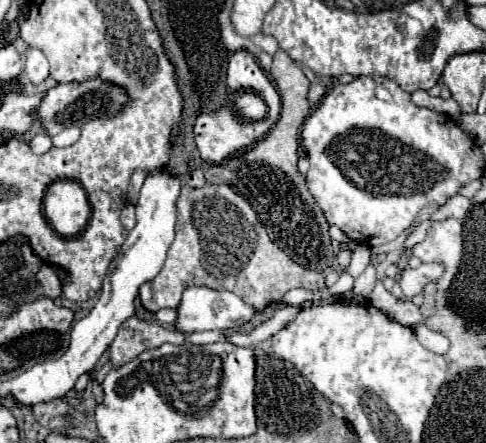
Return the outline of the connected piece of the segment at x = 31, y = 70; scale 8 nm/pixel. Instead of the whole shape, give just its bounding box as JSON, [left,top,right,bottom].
[23,47,49,83]

